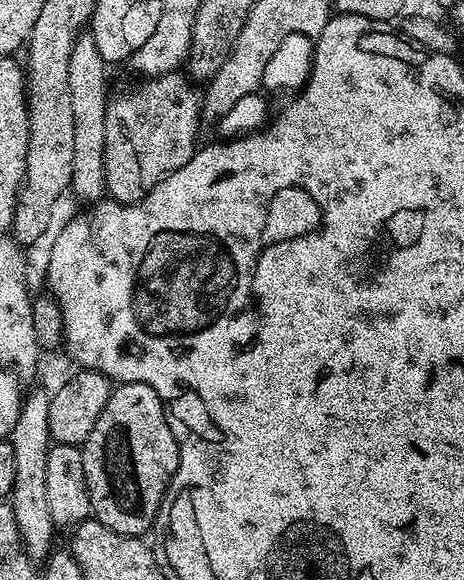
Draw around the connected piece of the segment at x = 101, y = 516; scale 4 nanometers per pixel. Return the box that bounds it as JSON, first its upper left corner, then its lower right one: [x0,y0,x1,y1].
[80,382,178,535]

